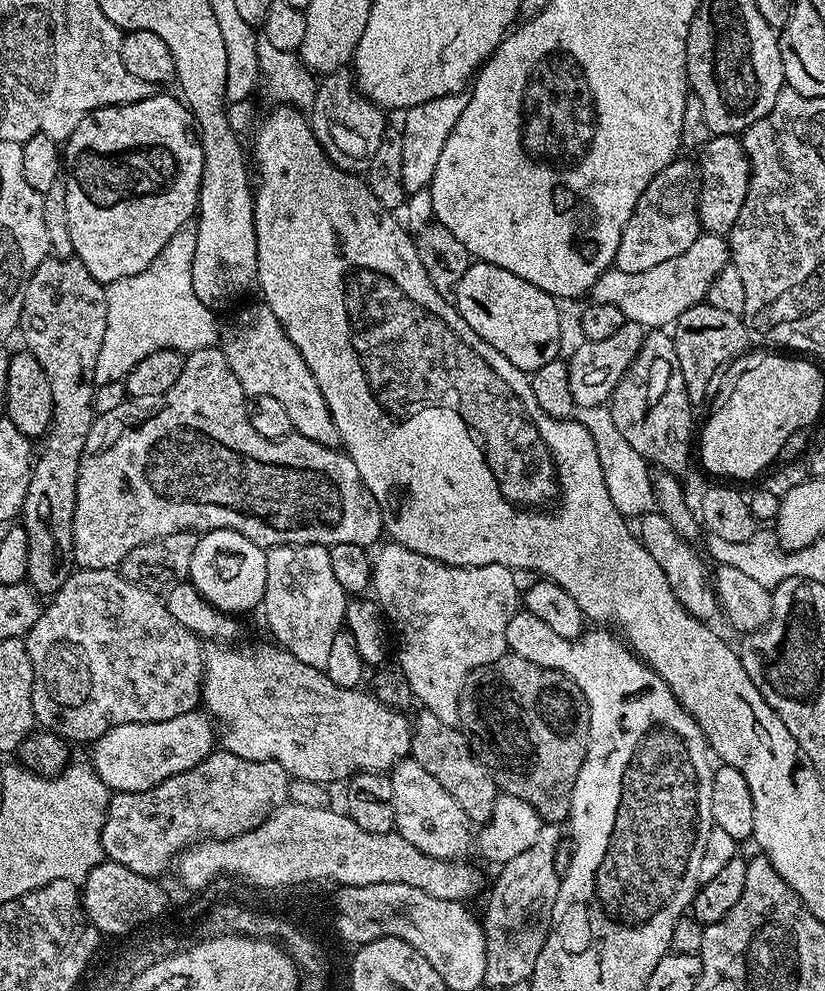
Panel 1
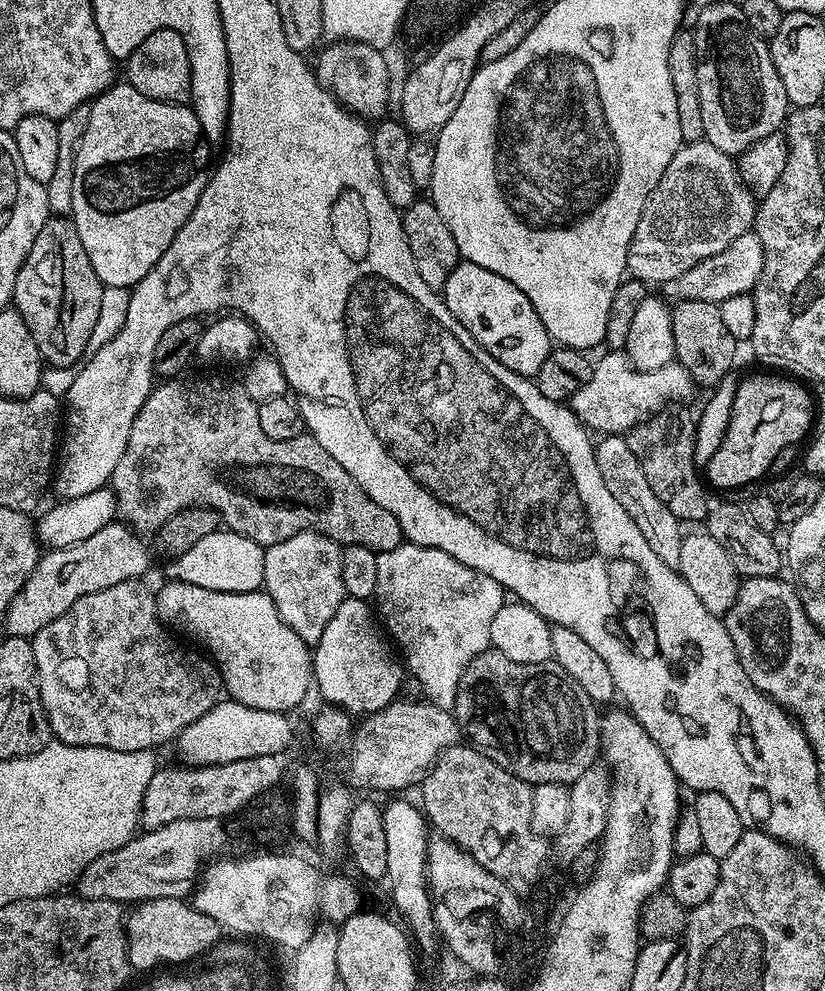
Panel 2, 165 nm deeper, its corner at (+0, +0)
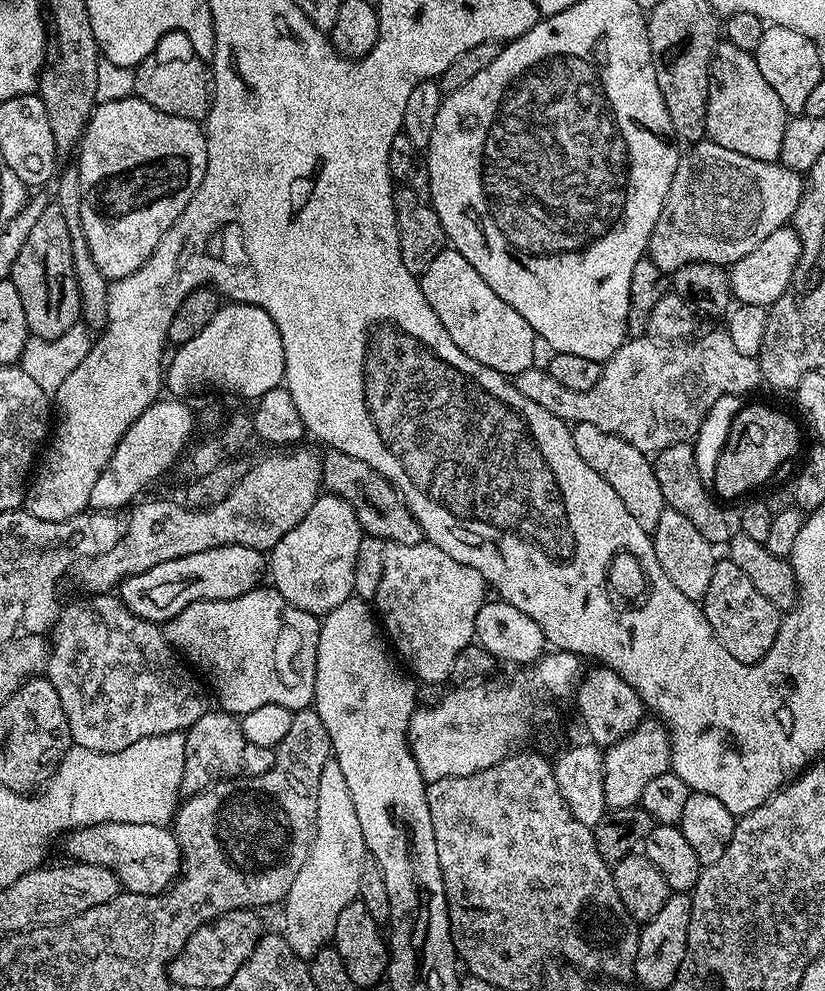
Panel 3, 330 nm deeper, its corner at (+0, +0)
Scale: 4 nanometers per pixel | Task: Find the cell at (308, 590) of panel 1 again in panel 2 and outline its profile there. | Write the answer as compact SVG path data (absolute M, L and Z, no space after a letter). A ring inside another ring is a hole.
M299 532L286 542L264 549L263 591L274 602L282 622L309 646L322 638L334 610L344 601L342 586L342 548L321 532Z

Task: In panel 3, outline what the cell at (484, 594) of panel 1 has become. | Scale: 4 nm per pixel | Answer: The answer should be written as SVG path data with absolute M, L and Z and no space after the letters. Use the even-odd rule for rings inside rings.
M427 542L418 546L385 543L382 582L378 585L374 608L395 655L417 681L444 684L447 676L453 675L454 658L458 658L467 644L473 643L476 635L478 610L486 602L484 592L486 585L482 574L450 558L450 554L446 554L446 550L438 550L438 546Z

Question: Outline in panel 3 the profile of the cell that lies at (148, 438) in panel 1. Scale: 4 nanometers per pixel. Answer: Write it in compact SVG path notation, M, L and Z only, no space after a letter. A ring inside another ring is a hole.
M328 450L325 453L322 456L323 487L331 495L340 496L346 502L350 502L361 529L367 535L377 536L389 544L402 546L418 546L425 543L422 526L418 526L414 514L410 514L396 487L386 478L382 478L378 470L374 470L366 462L358 462L358 458L350 458L350 454L342 454L335 450Z

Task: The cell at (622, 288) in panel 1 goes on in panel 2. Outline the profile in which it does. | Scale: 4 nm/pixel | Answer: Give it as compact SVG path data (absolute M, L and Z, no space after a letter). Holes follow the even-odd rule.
M755 231L744 232L726 250L718 250L718 254L710 254L710 258L702 258L686 274L672 281L670 291L676 300L697 300L721 304L726 298L738 298L738 294L749 294L756 287L758 278L762 274L764 265L764 251L762 242L756 237Z

